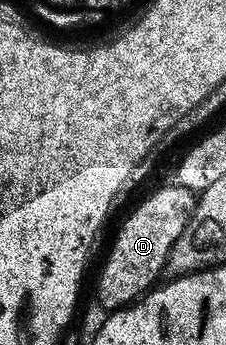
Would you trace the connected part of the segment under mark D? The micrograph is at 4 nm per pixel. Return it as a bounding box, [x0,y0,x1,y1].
[98,184,196,312]

